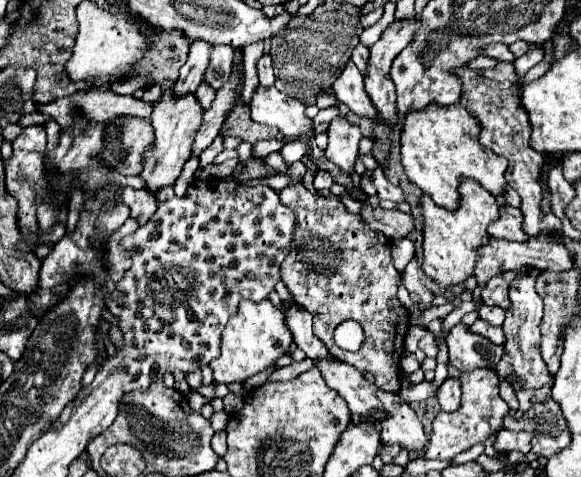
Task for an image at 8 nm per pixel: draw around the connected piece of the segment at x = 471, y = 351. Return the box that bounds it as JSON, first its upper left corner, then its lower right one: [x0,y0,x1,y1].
[447,324,505,372]

